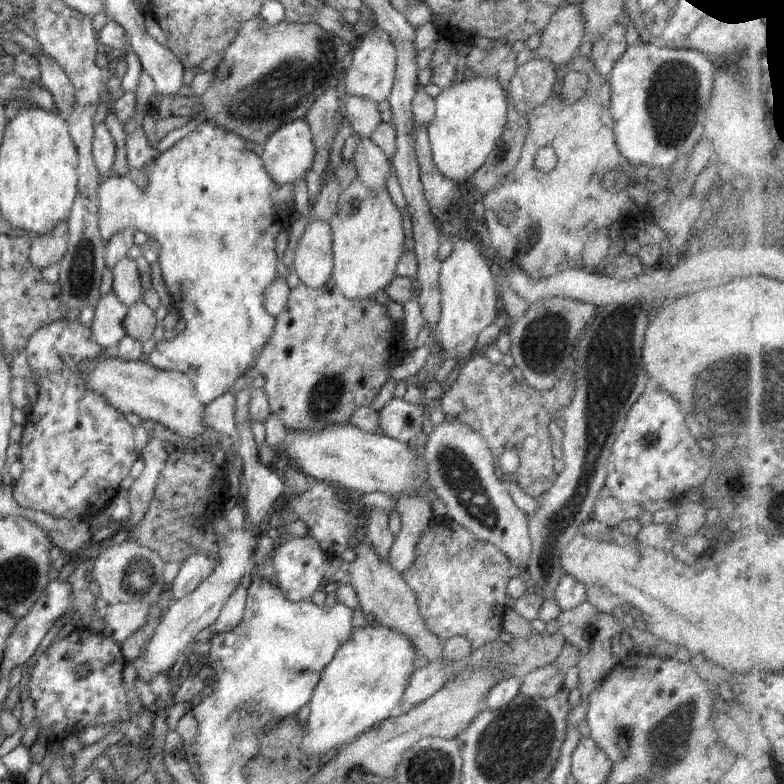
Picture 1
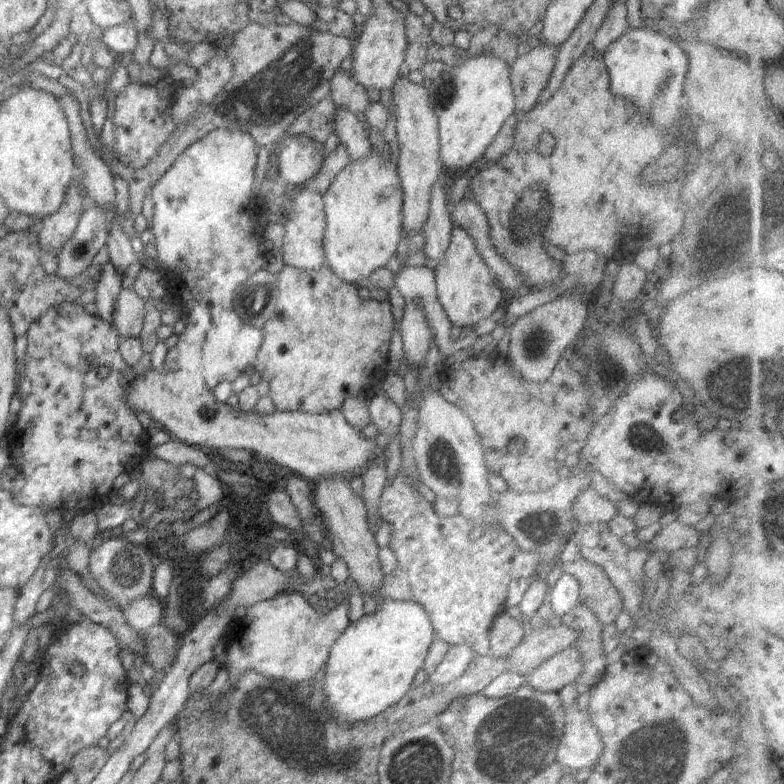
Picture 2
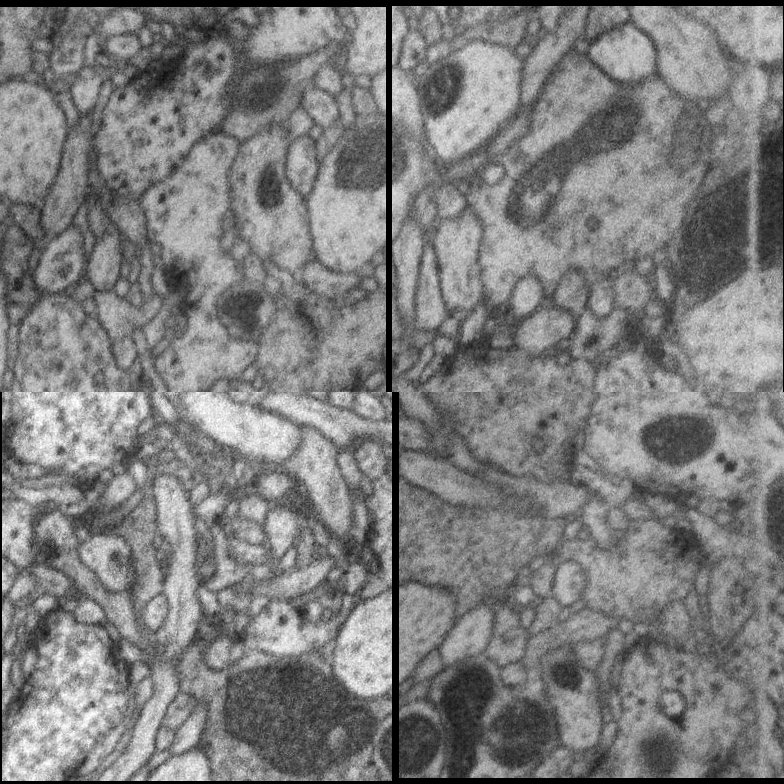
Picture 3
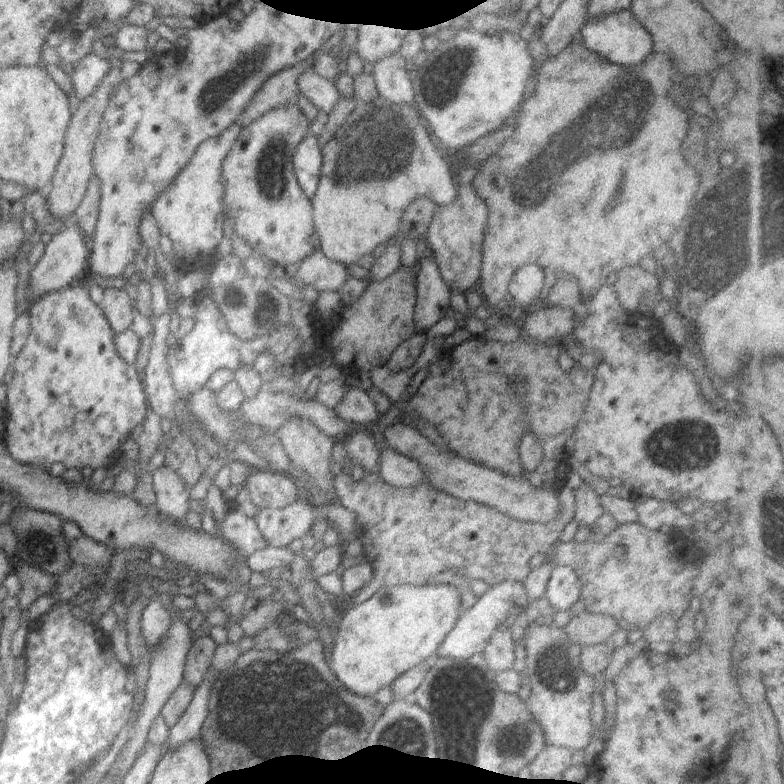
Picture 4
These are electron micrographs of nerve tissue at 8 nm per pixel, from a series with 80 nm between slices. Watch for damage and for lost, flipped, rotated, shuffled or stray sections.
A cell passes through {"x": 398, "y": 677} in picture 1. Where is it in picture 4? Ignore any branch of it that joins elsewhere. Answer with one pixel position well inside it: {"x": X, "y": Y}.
{"x": 402, "y": 627}

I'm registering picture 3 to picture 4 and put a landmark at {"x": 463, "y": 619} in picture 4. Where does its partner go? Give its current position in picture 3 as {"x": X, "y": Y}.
{"x": 470, "y": 613}

